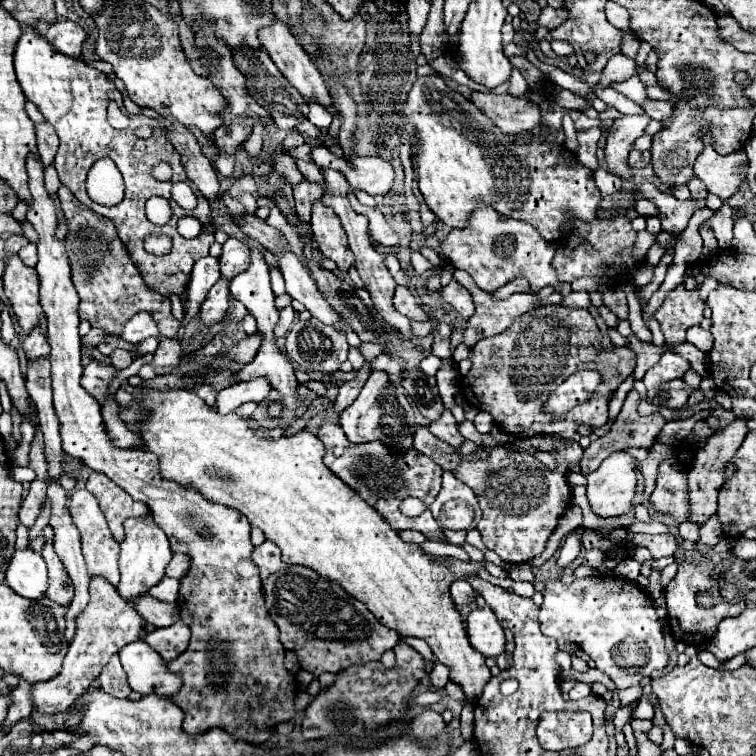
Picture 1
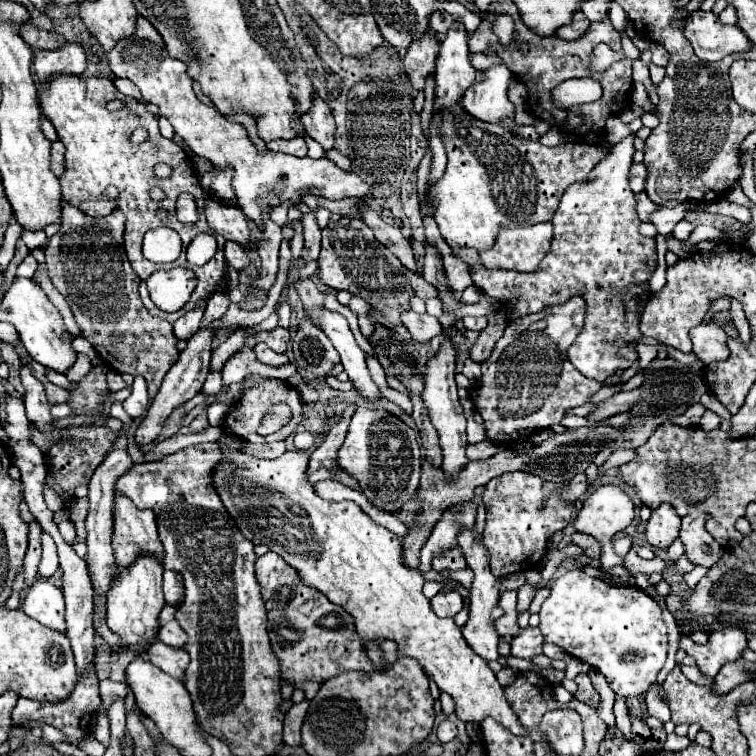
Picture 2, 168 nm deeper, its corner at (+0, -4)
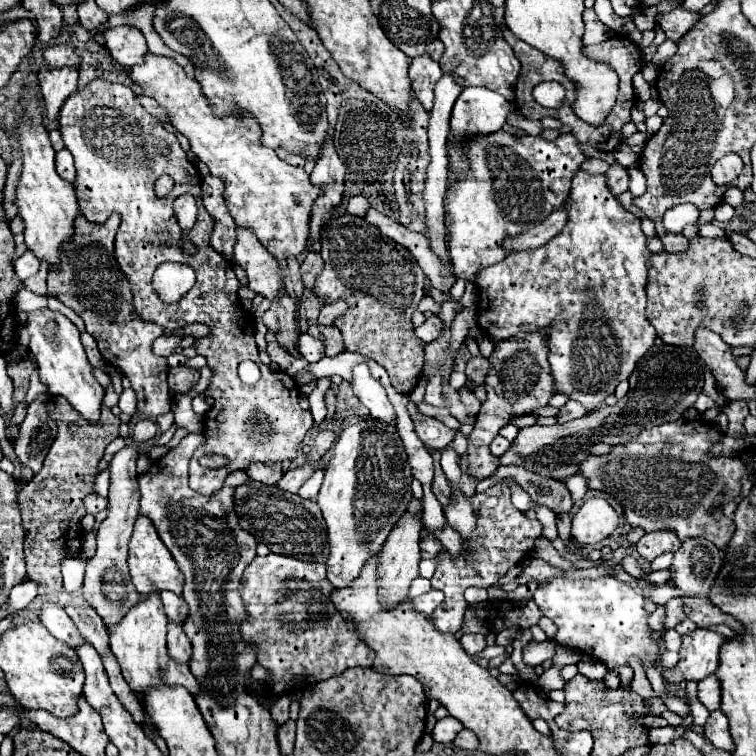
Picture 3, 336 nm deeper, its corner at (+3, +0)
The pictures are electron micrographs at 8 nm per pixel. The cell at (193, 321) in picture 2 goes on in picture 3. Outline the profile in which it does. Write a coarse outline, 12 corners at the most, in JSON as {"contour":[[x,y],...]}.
{"contour":[[165,337],[153,343],[159,357],[167,357],[177,349],[181,337]]}

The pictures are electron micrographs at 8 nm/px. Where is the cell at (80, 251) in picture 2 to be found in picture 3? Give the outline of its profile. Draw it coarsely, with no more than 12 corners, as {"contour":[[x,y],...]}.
{"contour":[[121,217],[75,221],[47,295],[71,307],[137,395],[171,411],[163,327],[139,319],[113,241]]}

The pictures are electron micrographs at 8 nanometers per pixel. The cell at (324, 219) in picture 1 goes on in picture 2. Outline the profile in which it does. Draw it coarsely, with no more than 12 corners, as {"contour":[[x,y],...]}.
{"contour":[[360,219],[330,223],[322,281],[378,311],[400,341],[414,293],[402,263]]}

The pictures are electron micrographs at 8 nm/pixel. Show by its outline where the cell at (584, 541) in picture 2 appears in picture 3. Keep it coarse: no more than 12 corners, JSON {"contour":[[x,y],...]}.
{"contour":[[571,515],[557,517],[557,529],[561,539],[571,537]]}

